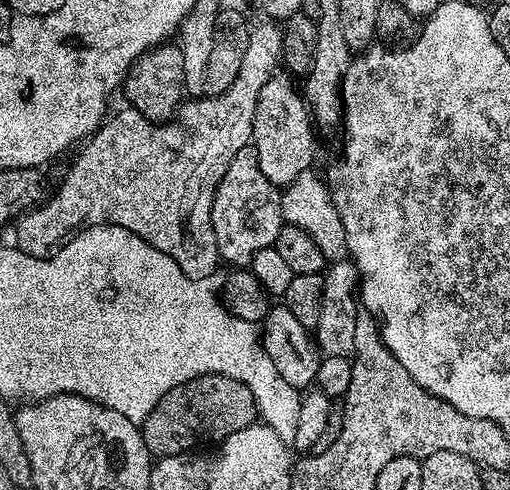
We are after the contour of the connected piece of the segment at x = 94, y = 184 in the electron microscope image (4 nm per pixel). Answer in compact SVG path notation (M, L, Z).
M277 22L261 23L265 24L254 23L250 27L243 66L239 66L239 78L235 78L235 82L223 94L212 98L186 99L179 109L179 119L174 118L168 122L151 121L131 106L125 106L122 112L117 112L114 116L112 113L88 137L84 145L86 148L74 158L73 169L66 174L61 189L53 197L50 195L40 206L26 211L16 221L16 247L35 258L45 260L54 256L83 228L93 228L96 224L123 226L131 230L131 234L155 246L155 250L171 257L189 280L209 280L219 265L215 230L211 222L215 190L223 174L227 174L231 158L235 158L243 146L251 143L252 120L255 118L259 92L282 63L282 25Z

